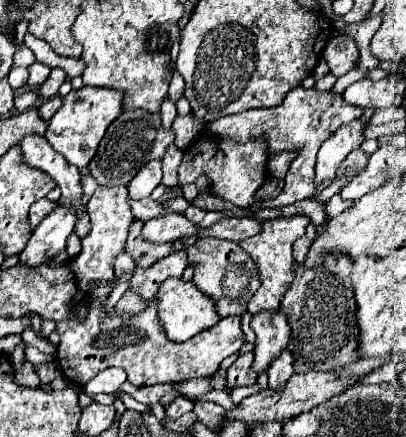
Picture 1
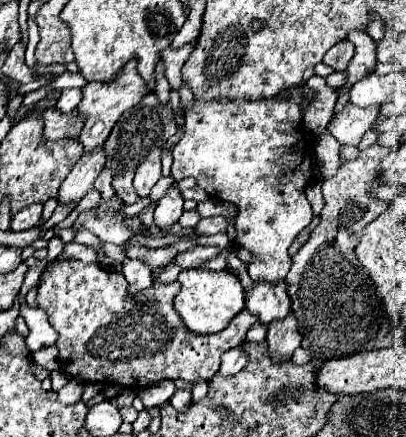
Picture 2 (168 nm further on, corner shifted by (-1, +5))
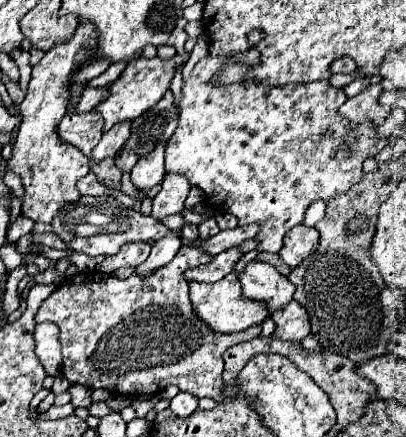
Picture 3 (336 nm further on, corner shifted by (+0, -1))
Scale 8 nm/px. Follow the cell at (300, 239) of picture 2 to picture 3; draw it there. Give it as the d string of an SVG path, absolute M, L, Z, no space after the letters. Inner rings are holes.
M299 224L285 236L279 256L287 266L295 268L311 252L315 252L317 246L319 246L319 232L315 228L305 228L303 224Z

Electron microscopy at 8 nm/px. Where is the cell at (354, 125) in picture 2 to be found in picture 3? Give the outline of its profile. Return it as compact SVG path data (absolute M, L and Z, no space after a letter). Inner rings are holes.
M369 84L367 90L363 90L361 94L353 96L353 98L347 98L347 102L339 108L341 116L351 120L351 124L371 120L371 122L381 126L387 118L387 112L389 112L389 108L385 108L377 102L381 90L383 90L381 84Z

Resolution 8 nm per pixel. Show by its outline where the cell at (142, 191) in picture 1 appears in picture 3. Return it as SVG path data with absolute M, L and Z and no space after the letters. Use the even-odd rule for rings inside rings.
M159 144L157 148L153 148L147 156L139 158L139 162L135 164L135 168L131 170L131 182L147 192L151 190L153 186L161 184L163 176L167 174L165 172L165 164L163 164L163 154L165 154L165 146Z

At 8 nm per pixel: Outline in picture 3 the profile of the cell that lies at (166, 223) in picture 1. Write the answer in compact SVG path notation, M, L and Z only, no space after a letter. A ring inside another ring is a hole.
M167 174L161 182L161 192L153 200L153 212L151 216L155 220L161 220L169 214L177 214L183 210L183 202L191 190L191 184L181 174Z

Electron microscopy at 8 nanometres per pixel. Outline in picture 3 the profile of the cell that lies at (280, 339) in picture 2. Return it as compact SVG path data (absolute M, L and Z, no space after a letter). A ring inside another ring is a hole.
M291 300L285 308L273 312L271 318L277 324L277 330L273 336L279 340L301 342L307 334L311 334L309 314L301 304L297 304L297 300Z

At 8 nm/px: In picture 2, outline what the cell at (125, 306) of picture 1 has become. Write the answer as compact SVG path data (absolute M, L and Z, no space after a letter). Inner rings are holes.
M130 260L124 264L124 276L128 280L130 294L140 294L142 290L152 286L150 272L152 272L152 268L146 266L142 260Z

